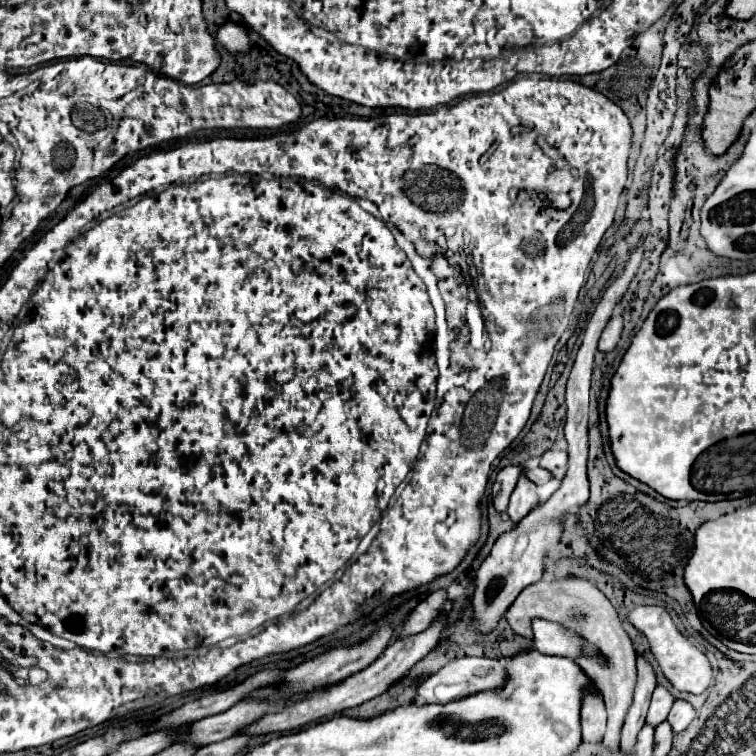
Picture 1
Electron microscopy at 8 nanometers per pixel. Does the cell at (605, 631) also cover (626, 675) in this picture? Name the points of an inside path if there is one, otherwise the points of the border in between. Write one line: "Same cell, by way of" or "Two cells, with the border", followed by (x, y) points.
Same cell, by way of (618, 654)

